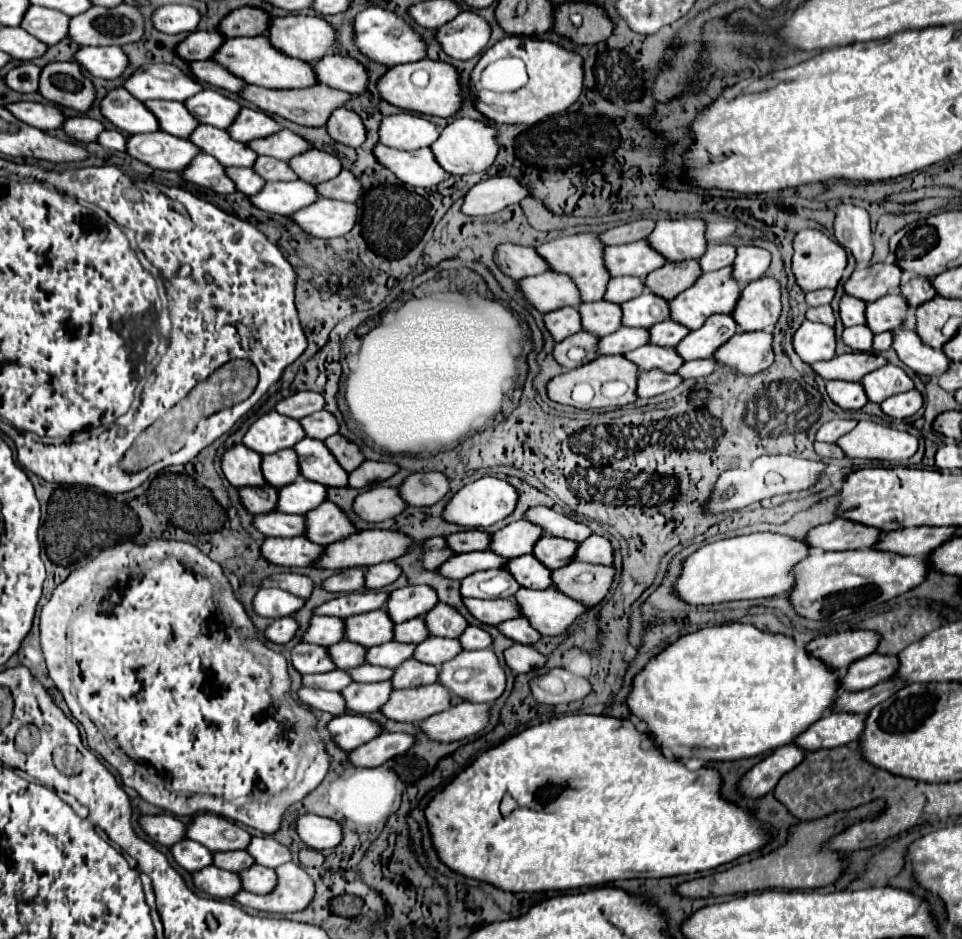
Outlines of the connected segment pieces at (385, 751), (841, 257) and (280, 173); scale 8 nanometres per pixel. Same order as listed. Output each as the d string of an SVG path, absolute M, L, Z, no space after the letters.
M386 732L378 738L374 738L374 742L366 742L366 746L352 750L348 754L348 760L352 764L360 764L360 766L380 766L386 760L408 752L414 744L416 744L414 734L406 734L406 732L390 734L390 732Z
M800 230L794 238L794 258L792 258L792 272L804 292L820 290L820 288L836 288L842 280L844 268L848 264L846 250L832 238L828 238L820 230Z
M258 156L258 162L254 164L254 170L264 178L264 180L296 180L298 176L290 168L288 162L274 160L270 156Z

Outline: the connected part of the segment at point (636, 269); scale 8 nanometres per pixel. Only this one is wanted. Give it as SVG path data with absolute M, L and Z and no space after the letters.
M648 240L608 246L604 258L610 276L640 276L640 278L646 278L652 270L658 270L668 262L648 244Z

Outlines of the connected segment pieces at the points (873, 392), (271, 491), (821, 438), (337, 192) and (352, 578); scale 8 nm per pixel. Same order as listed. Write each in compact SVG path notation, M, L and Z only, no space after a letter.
M886 364L886 366L866 374L866 378L862 378L862 386L866 390L868 400L880 404L894 394L912 390L914 382L908 378L908 374L902 368L898 368L894 364Z
M272 486L242 488L240 496L242 496L242 504L250 510L252 516L270 514L276 510L276 504L278 504L278 490Z
M834 418L834 420L826 422L826 424L818 430L816 440L818 440L818 442L836 442L840 436L848 434L856 424L858 424L858 420L850 420L850 418Z
M342 170L334 180L322 182L316 188L322 198L334 198L344 202L356 202L362 196L362 184L354 174L350 174L350 170Z
M346 568L338 574L334 574L332 578L328 578L324 582L326 590L332 592L356 592L356 590L364 590L366 582L366 572L364 568Z

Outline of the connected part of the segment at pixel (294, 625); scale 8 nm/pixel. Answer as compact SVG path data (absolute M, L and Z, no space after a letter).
M286 616L286 618L276 618L276 620L268 626L268 630L266 630L264 634L266 634L266 638L268 638L270 642L286 644L286 642L290 642L290 640L296 636L298 628L300 628L298 620Z

